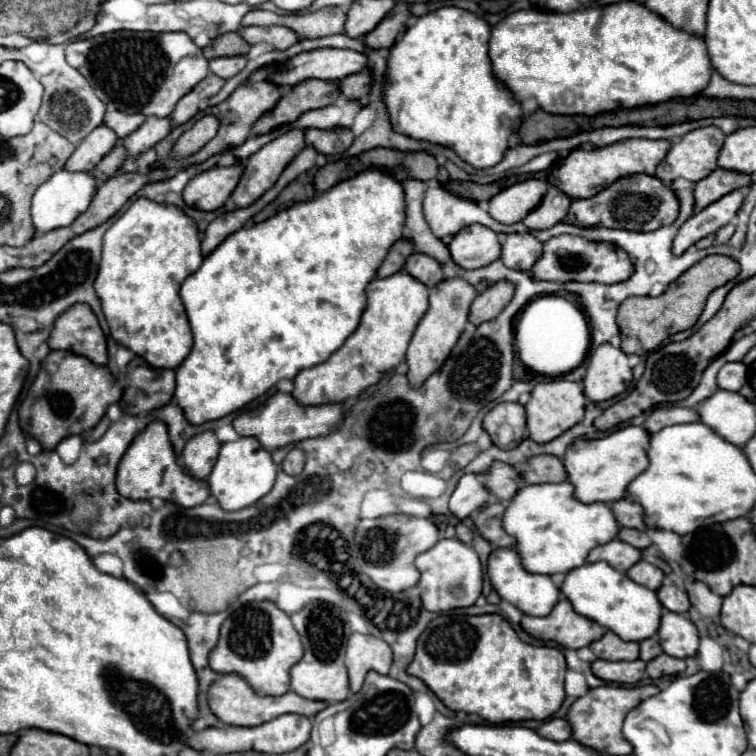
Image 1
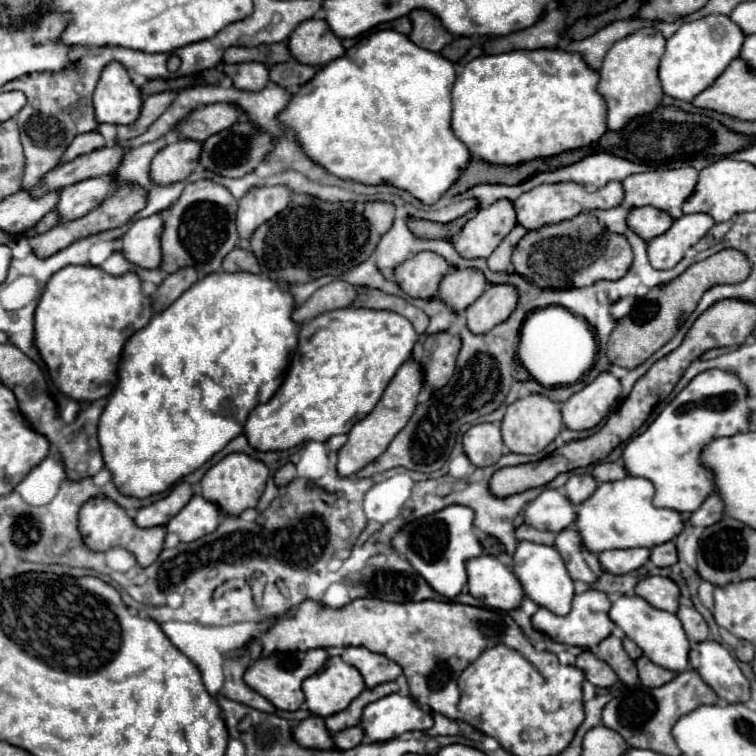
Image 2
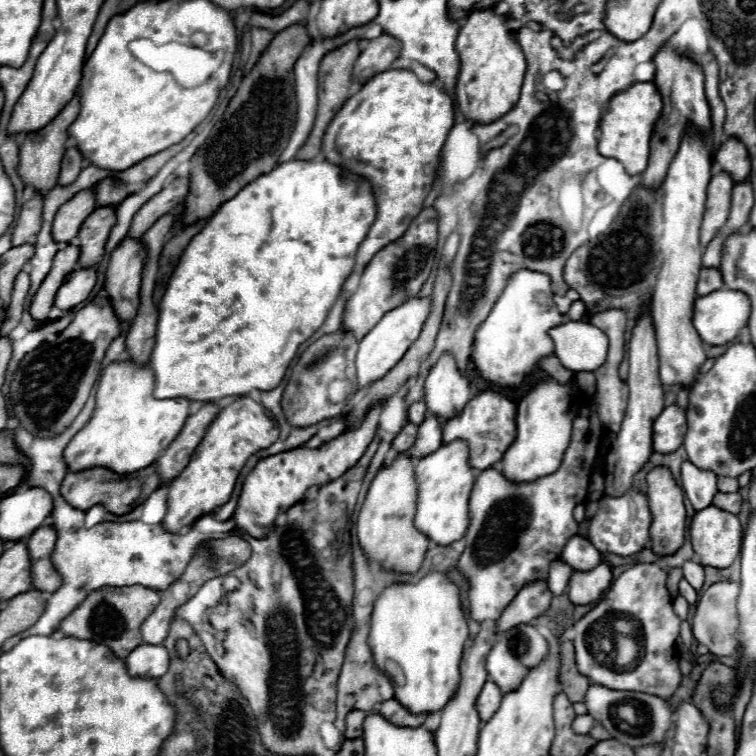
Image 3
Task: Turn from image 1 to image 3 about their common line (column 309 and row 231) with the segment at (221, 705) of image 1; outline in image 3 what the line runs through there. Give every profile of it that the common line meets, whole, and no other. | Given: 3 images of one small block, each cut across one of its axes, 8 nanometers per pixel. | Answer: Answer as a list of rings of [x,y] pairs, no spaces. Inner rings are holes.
[[[718,172],[712,176],[710,180],[710,186],[706,190],[706,210],[704,210],[704,216],[702,216],[702,226],[700,226],[700,246],[706,246],[718,232],[720,226],[724,226],[726,218],[728,218],[728,212],[730,212],[730,198],[732,198],[732,188],[734,188],[734,182],[730,178],[728,172]]]

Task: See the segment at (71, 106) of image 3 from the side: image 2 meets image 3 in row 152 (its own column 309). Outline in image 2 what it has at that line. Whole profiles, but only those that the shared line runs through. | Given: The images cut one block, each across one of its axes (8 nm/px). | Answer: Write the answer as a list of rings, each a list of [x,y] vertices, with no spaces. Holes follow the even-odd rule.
[[[316,18],[302,22],[290,34],[288,46],[298,62],[310,66],[326,66],[328,62],[340,58],[346,52],[342,40],[332,34],[328,22]]]

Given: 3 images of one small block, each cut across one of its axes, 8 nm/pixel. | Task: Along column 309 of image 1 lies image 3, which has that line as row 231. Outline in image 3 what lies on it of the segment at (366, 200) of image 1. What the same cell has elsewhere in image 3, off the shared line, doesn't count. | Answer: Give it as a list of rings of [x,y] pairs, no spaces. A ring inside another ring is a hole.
[[[316,160],[282,162],[270,174],[262,174],[262,178],[256,178],[254,182],[244,186],[232,200],[224,202],[214,212],[210,222],[206,222],[202,232],[198,232],[190,240],[186,250],[182,252],[180,262],[174,268],[172,278],[168,282],[166,294],[158,306],[158,312],[160,312],[158,334],[156,334],[156,344],[154,344],[154,350],[150,356],[150,366],[152,366],[154,378],[156,378],[154,396],[160,400],[186,396],[194,402],[210,402],[210,400],[218,400],[218,398],[226,398],[226,396],[244,396],[252,390],[276,388],[282,382],[290,362],[294,360],[298,346],[304,344],[322,326],[322,322],[326,320],[334,302],[342,294],[342,286],[354,270],[356,250],[358,250],[360,242],[366,238],[374,218],[376,218],[376,202],[374,202],[374,194],[372,194],[370,184],[366,184],[366,192],[360,192],[360,182],[354,180],[352,176],[344,174],[340,166],[336,166],[328,160],[322,160],[322,162],[316,162]]]

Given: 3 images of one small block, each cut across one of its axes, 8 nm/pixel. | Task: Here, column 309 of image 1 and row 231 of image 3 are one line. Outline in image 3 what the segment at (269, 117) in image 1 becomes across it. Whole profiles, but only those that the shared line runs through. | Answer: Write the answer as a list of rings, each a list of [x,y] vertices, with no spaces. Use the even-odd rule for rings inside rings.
[[[100,206],[86,218],[78,234],[78,244],[80,244],[78,268],[90,268],[104,258],[106,254],[104,246],[114,224],[116,224],[114,206]]]

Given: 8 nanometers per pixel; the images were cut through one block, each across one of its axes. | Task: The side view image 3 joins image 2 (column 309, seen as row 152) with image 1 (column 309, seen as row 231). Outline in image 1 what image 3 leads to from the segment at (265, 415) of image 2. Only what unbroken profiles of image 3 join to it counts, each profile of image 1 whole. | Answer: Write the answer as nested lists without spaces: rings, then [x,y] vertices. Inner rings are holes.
[[[406,272],[388,278],[374,278],[366,288],[366,308],[354,334],[326,362],[302,370],[294,378],[292,396],[302,406],[342,404],[358,398],[368,386],[376,384],[386,372],[396,368],[406,354],[410,338],[428,310],[428,288]]]

